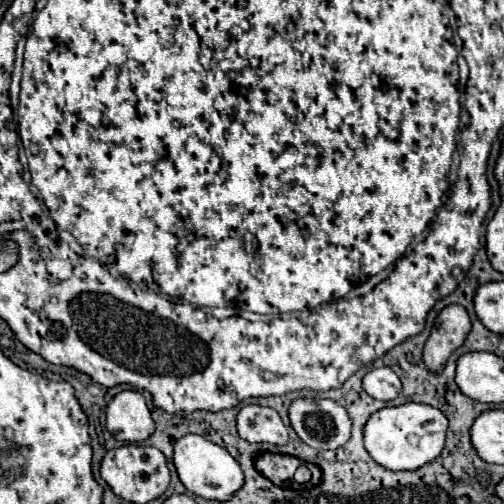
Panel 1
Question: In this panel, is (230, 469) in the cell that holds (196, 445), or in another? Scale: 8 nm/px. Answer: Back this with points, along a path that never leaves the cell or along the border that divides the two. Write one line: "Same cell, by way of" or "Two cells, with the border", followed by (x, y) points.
Same cell, by way of (213, 457)

